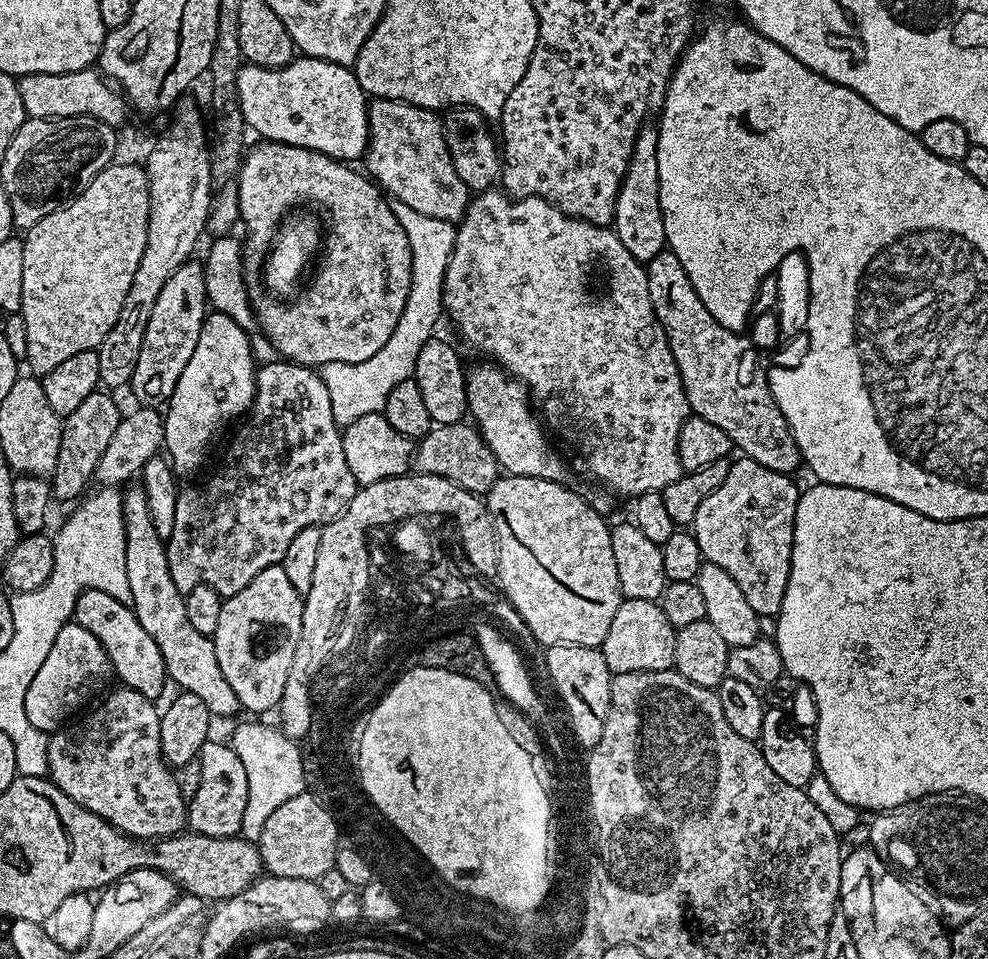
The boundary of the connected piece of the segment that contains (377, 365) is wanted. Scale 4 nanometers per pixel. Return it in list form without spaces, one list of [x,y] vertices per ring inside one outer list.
[[[391,201],[394,218],[406,230],[406,238],[410,238],[410,258],[412,259],[412,285],[406,306],[402,310],[402,318],[398,318],[398,326],[394,326],[394,334],[386,341],[386,346],[374,354],[374,358],[366,358],[366,362],[330,362],[319,369],[320,377],[330,390],[330,406],[334,412],[336,423],[347,426],[358,418],[375,412],[383,413],[386,398],[390,398],[390,390],[398,386],[398,382],[409,379],[415,373],[418,354],[427,340],[433,339],[436,323],[442,320],[444,307],[444,279],[446,266],[450,262],[450,254],[454,250],[457,225],[451,220],[430,218],[430,214],[418,214],[418,210],[410,210],[406,202]]]

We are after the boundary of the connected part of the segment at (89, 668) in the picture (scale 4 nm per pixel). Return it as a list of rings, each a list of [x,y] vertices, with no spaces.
[[[78,623],[63,624],[54,638],[54,646],[50,646],[50,654],[46,654],[46,662],[38,666],[38,674],[34,674],[34,682],[30,682],[26,690],[24,705],[30,726],[49,734],[57,731],[71,712],[79,713],[85,707],[83,704],[91,698],[92,692],[99,690],[107,676],[110,676],[108,655],[102,650],[98,638]]]

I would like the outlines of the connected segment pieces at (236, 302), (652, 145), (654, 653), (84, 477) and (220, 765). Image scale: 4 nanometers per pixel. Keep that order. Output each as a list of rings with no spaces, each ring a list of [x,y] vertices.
[[[235,235],[215,237],[211,241],[212,245],[208,248],[208,257],[203,257],[204,281],[206,282],[206,294],[208,302],[213,312],[221,312],[226,314],[226,318],[234,318],[234,322],[238,322],[238,326],[242,326],[242,330],[246,330],[248,341],[250,342],[250,350],[252,351],[253,360],[260,364],[270,364],[277,359],[278,353],[270,342],[270,338],[266,338],[266,334],[260,331],[260,323],[256,321],[256,314],[253,305],[248,304],[248,292],[250,286],[244,280],[244,253],[245,245],[235,240]]]
[[[645,126],[636,135],[632,157],[626,166],[622,186],[616,195],[614,231],[622,246],[626,246],[626,250],[630,250],[630,254],[634,254],[634,258],[641,262],[650,261],[658,253],[665,251],[668,239],[660,205],[658,131],[655,127]]]
[[[621,599],[618,610],[614,610],[614,622],[610,622],[610,630],[606,630],[606,638],[600,645],[600,653],[606,658],[606,666],[614,674],[627,672],[666,672],[673,667],[674,646],[676,645],[676,629],[666,622],[666,614],[662,614],[659,603],[654,600]]]
[[[104,390],[94,391],[90,398],[82,401],[78,410],[74,410],[74,414],[63,417],[62,442],[58,446],[58,466],[50,477],[52,495],[57,501],[75,501],[85,495],[84,487],[90,482],[93,483],[98,458],[102,458],[110,438],[114,438],[114,430],[118,430],[118,422],[122,415],[122,409],[116,405],[116,400],[112,396],[115,395]]]
[[[231,743],[204,744],[198,759],[201,762],[202,782],[188,804],[187,827],[200,836],[210,838],[240,836],[247,806],[247,778],[241,759]]]

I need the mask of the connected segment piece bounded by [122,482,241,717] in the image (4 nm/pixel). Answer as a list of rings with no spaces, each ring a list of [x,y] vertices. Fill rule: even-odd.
[[[129,483],[123,489],[122,514],[126,538],[126,578],[130,578],[132,595],[130,607],[136,613],[138,622],[142,622],[146,634],[150,634],[150,638],[158,644],[158,650],[162,652],[162,662],[168,671],[168,680],[176,683],[180,692],[189,692],[197,698],[202,698],[202,702],[211,710],[213,716],[235,717],[241,711],[240,700],[234,694],[234,690],[230,690],[230,682],[226,682],[226,674],[222,674],[218,666],[218,654],[211,636],[198,634],[198,630],[194,630],[194,626],[190,626],[186,618],[185,593],[180,592],[174,586],[174,578],[170,578],[168,549],[158,530],[154,530],[154,520],[150,518],[150,508],[146,506],[146,490],[140,487],[139,483]]]

